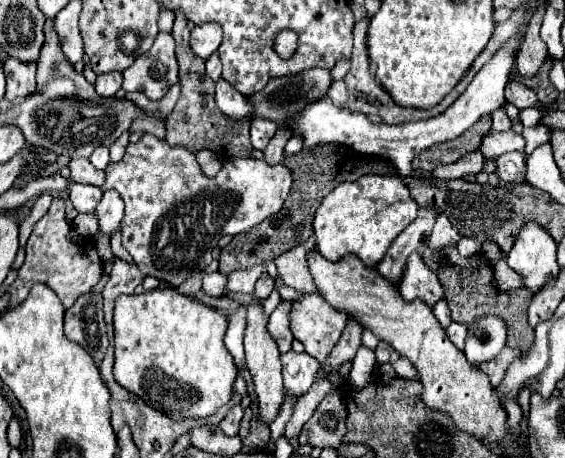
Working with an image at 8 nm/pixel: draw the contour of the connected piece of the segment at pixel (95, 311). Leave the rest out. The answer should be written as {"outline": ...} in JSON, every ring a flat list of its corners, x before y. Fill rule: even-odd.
{"outline":[[91,290,65,312,65,336,81,344,99,364,109,348,107,326,103,320,103,296,97,290]]}

